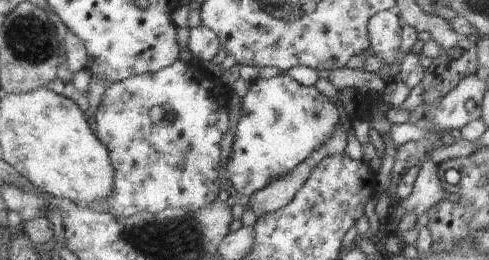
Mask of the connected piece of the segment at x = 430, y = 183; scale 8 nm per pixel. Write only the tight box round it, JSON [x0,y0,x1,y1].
[395,160,444,220]

